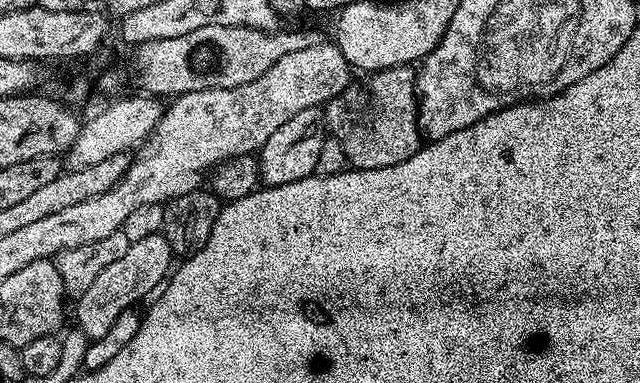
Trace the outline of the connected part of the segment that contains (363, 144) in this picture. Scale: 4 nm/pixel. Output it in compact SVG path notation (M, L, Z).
M414 66L385 68L372 71L360 87L348 85L337 97L333 97L325 105L325 118L330 138L341 141L341 149L345 149L345 157L352 168L385 169L385 165L397 165L401 161L409 161L413 153L421 146L421 128L419 125L419 101L415 94Z

